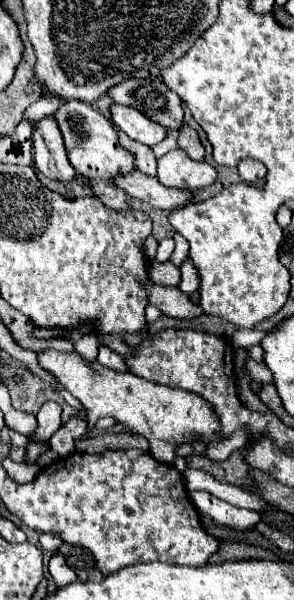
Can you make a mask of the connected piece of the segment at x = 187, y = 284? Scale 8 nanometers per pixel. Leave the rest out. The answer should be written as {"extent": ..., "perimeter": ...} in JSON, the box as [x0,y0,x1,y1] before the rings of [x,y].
{"extent":[179,261,197,295],"perimeter":[[[185,261],[181,267],[181,283],[179,283],[179,289],[187,295],[195,293],[197,291],[197,269],[193,269],[191,261]]]}

